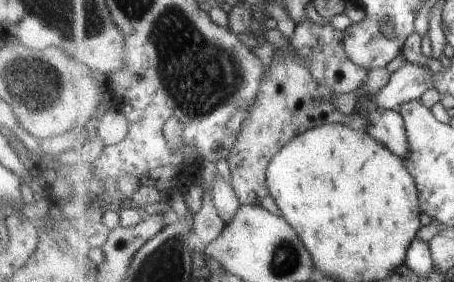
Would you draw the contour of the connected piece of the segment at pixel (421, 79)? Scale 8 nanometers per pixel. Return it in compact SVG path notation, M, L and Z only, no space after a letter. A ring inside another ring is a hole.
M402 61L396 65L390 82L374 95L374 102L380 108L400 111L404 103L420 98L433 87L436 87L436 75L431 67Z

